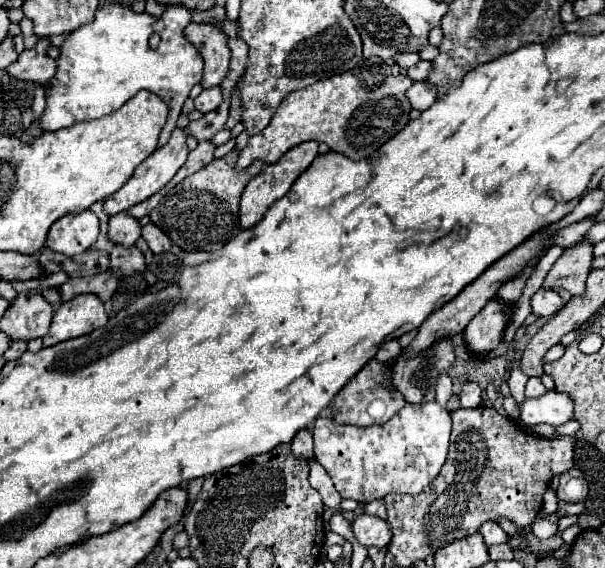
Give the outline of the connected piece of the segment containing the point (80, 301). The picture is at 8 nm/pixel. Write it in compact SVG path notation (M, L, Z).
M81 294L63 302L55 312L49 332L43 336L43 346L55 346L59 342L85 336L107 324L109 316L103 308L103 302L93 294Z

